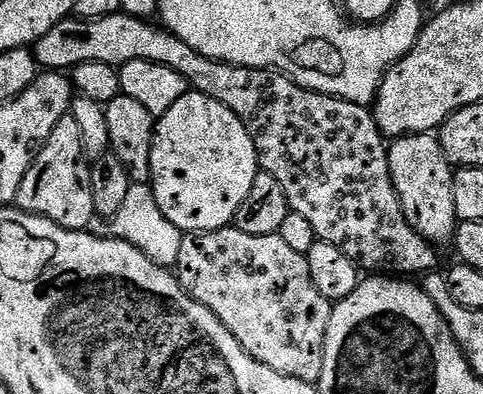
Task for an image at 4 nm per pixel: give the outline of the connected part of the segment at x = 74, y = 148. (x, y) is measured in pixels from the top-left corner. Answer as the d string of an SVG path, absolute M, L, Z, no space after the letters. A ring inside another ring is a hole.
M72 115L64 116L48 135L48 139L39 148L29 171L20 183L20 191L16 202L17 208L26 213L38 213L47 217L65 229L91 228L90 220L95 220L94 204L92 203L92 187L87 158L82 151L80 126Z

